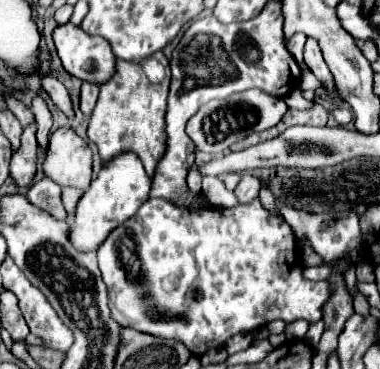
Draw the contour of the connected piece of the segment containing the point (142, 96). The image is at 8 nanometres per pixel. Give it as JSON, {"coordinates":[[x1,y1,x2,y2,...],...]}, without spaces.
{"coordinates":[[156,52,140,62,116,58,116,74,100,84,100,98,90,116,88,138,98,146,102,162,132,150,152,176,156,160,164,150,164,110,170,84,170,64,164,52]]}

